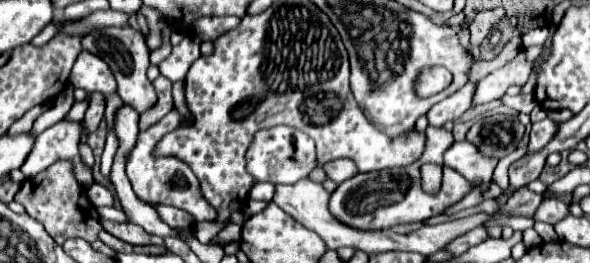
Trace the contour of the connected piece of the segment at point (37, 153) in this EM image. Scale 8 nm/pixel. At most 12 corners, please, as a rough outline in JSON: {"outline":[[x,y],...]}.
{"outline":[[57,122],[37,136],[21,166],[31,178],[57,160],[70,160],[88,188],[94,179],[77,150],[79,122]]}

